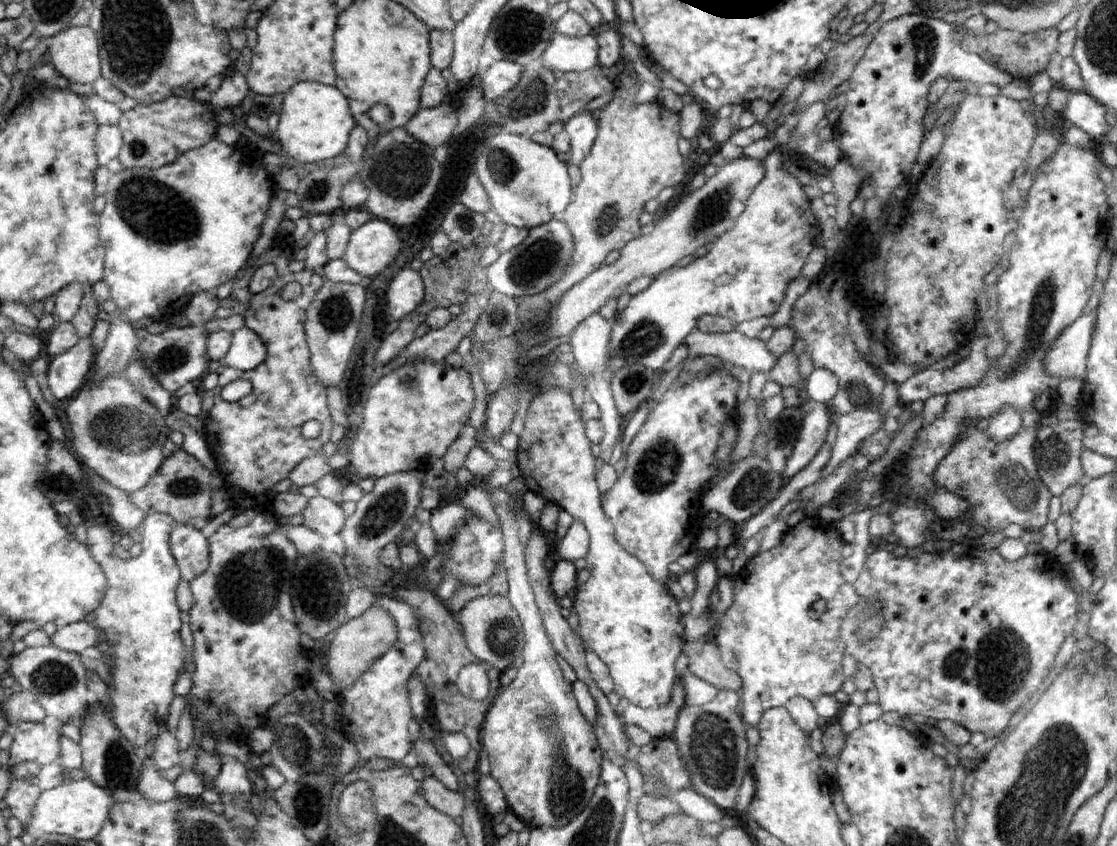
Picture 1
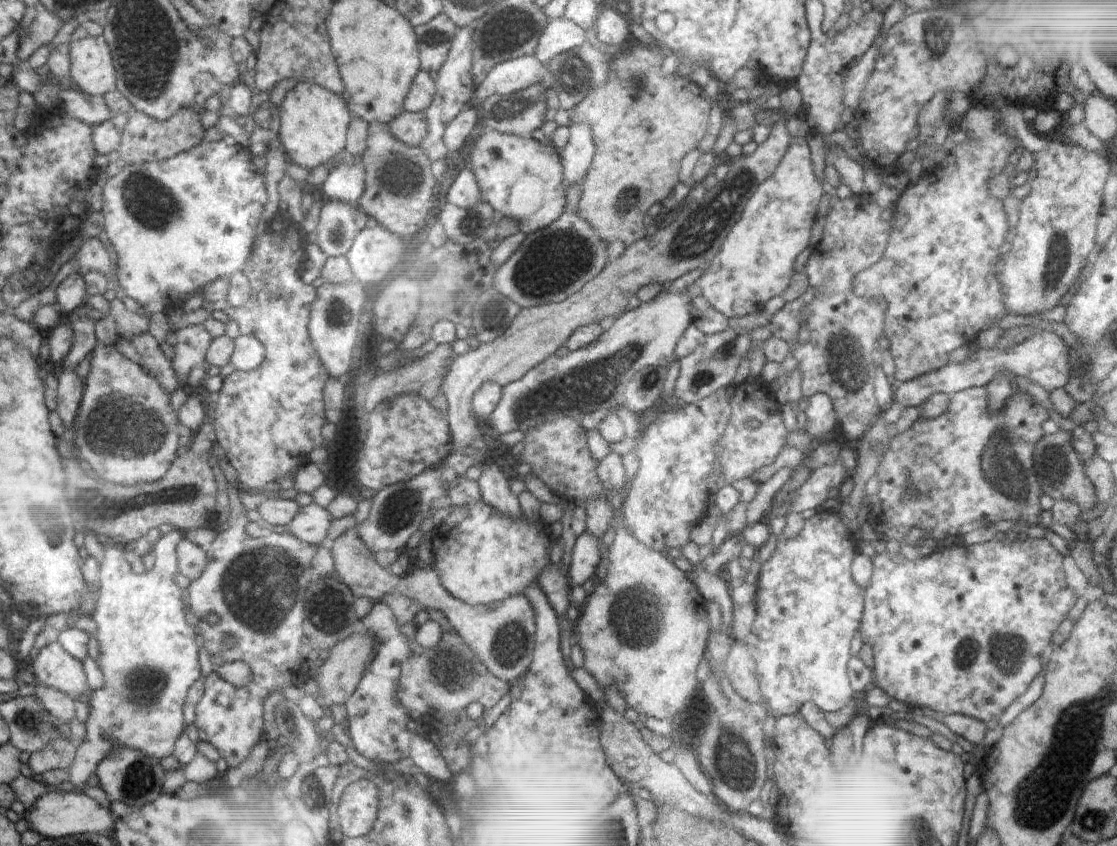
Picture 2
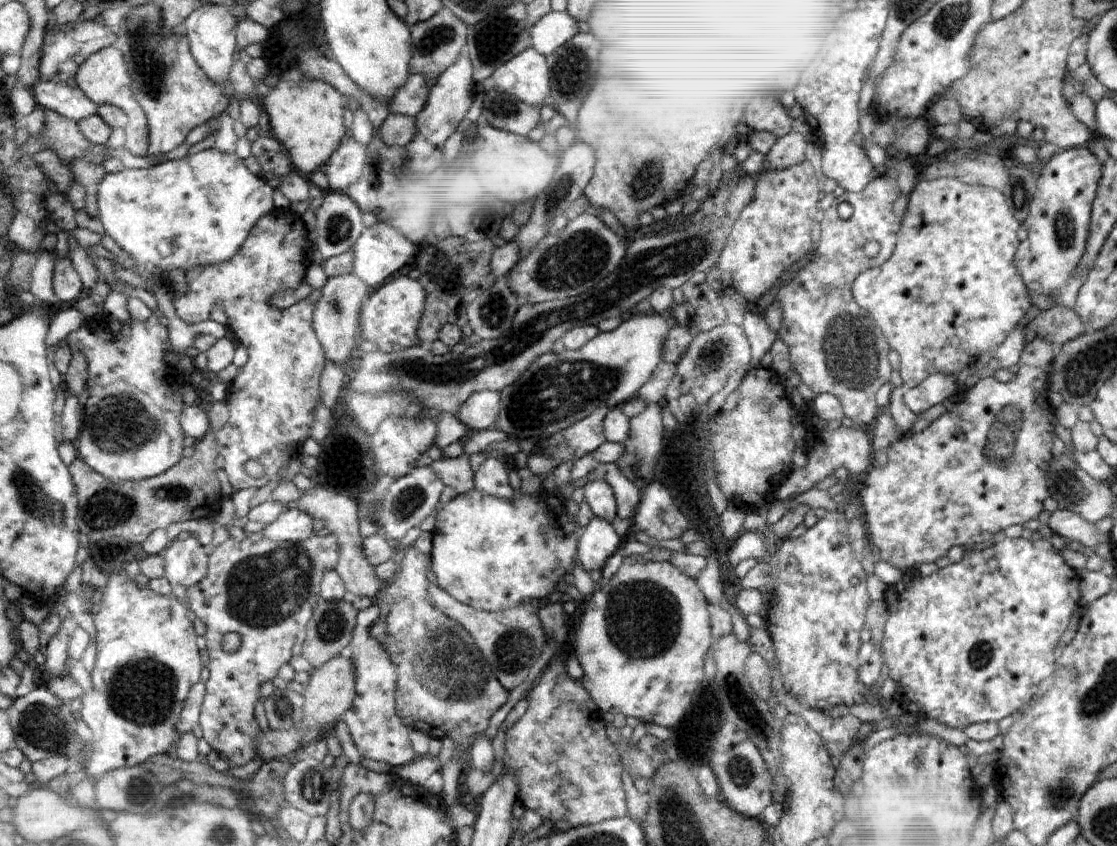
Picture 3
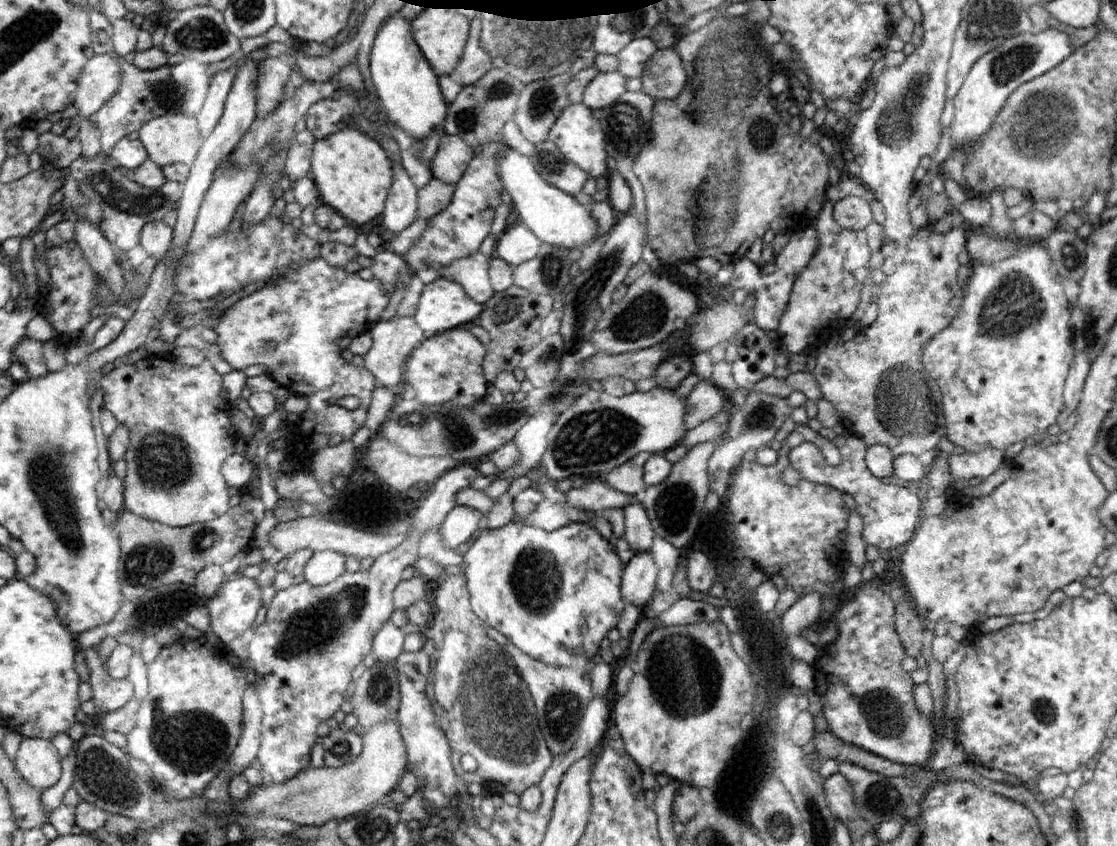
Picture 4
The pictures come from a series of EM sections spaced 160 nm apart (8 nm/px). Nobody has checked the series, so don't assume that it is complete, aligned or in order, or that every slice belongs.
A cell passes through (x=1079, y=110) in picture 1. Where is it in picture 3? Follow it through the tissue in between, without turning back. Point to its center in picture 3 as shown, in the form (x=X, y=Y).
(x=1114, y=124)

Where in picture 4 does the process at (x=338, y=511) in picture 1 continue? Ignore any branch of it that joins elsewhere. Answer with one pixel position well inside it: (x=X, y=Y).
(x=324, y=567)

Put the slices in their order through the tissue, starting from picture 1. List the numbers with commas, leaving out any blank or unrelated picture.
1, 2, 3, 4

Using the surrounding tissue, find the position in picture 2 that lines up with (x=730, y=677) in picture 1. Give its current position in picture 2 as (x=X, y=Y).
(x=742, y=675)

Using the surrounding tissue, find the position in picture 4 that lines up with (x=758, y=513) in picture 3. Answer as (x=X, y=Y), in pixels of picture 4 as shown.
(x=795, y=568)

